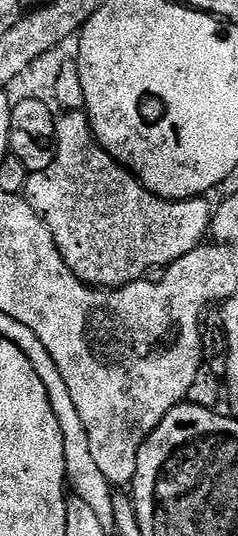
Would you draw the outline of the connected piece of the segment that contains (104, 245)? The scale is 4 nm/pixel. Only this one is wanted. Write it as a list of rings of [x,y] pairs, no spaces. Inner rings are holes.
[[[65,111],[57,118],[56,156],[54,157],[54,161],[50,165],[50,169],[34,171],[29,174],[28,183],[25,185],[22,195],[23,198],[28,200],[28,204],[34,209],[34,213],[38,213],[42,216],[44,223],[50,229],[50,233],[54,237],[56,247],[62,253],[62,257],[70,270],[73,271],[83,283],[87,283],[90,287],[98,287],[101,289],[115,289],[117,287],[125,287],[131,283],[139,283],[147,276],[144,275],[147,271],[157,270],[156,272],[159,272],[161,269],[168,268],[174,261],[186,257],[186,253],[190,253],[193,249],[201,246],[201,244],[205,242],[206,236],[210,231],[212,212],[214,210],[213,204],[208,204],[207,202],[209,200],[204,197],[173,201],[170,199],[163,199],[147,191],[122,164],[118,161],[114,161],[114,157],[110,157],[110,153],[106,153],[106,149],[102,149],[102,145],[94,137],[92,126],[84,111]]]

